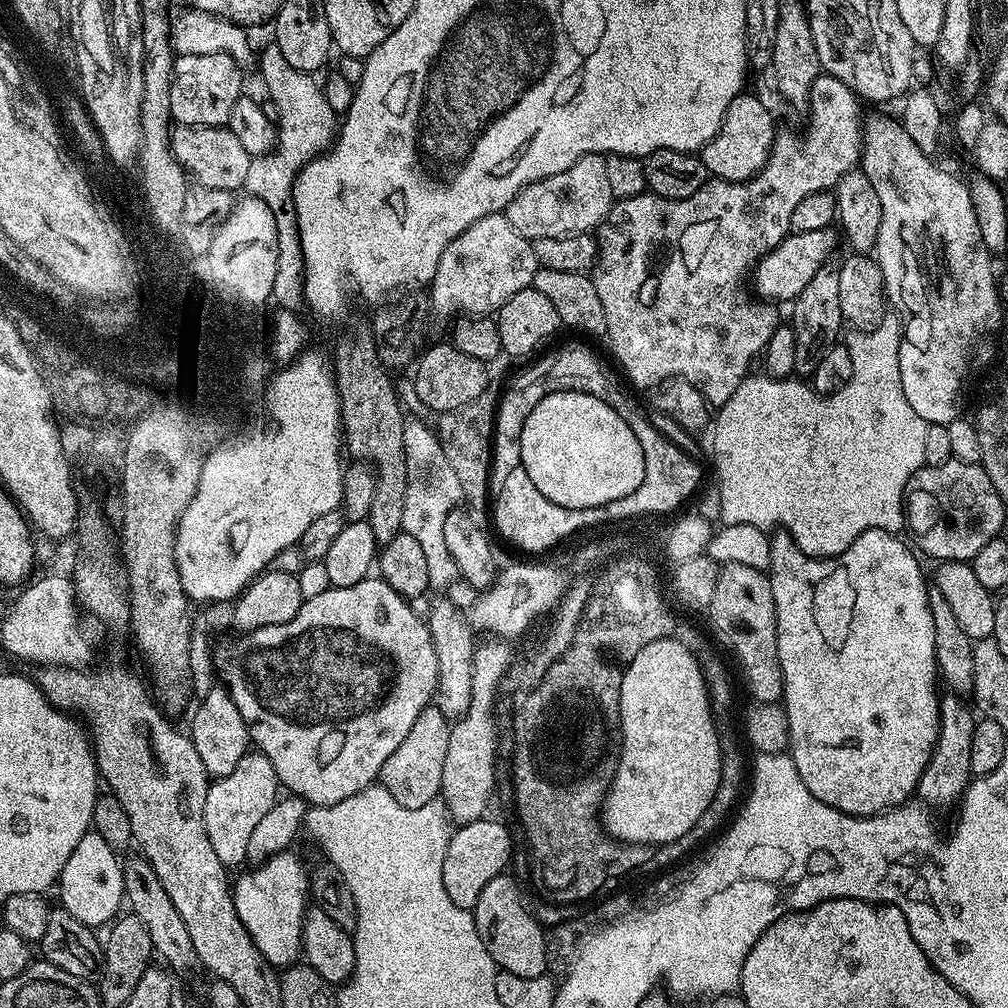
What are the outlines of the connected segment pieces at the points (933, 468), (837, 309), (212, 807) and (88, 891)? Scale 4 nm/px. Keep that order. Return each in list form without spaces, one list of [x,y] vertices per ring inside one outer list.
[[[958,459],[947,460],[941,464],[929,464],[916,471],[908,483],[906,496],[906,528],[912,531],[916,539],[915,547],[921,553],[933,556],[933,561],[946,560],[972,561],[974,554],[986,546],[986,542],[997,539],[1004,528],[1005,497],[998,494],[994,482],[986,474],[986,470],[979,463],[967,464]]]
[[[835,263],[823,264],[810,278],[810,283],[802,289],[795,300],[791,301],[792,320],[790,327],[794,330],[794,362],[795,375],[800,378],[810,378],[818,370],[818,362],[827,354],[828,349],[837,343],[836,331],[844,324],[844,315],[838,302],[839,267]]]
[[[249,750],[241,758],[230,774],[215,777],[209,783],[206,794],[206,834],[210,834],[210,846],[214,846],[214,854],[226,866],[233,866],[241,860],[248,860],[246,846],[249,845],[250,834],[262,816],[277,802],[278,781],[274,774],[274,766],[270,766],[270,758],[266,758],[259,750]]]
[[[89,830],[82,842],[74,846],[74,854],[70,854],[70,859],[60,875],[59,888],[59,903],[63,908],[87,928],[99,929],[99,924],[107,925],[117,919],[121,911],[120,904],[122,908],[126,900],[121,857],[114,850],[110,850],[110,846],[106,846],[106,838],[102,838],[102,834]]]

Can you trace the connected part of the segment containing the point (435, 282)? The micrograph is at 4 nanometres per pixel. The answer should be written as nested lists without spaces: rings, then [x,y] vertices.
[[[495,212],[486,218],[478,218],[450,246],[446,246],[444,253],[440,255],[438,270],[434,274],[430,291],[432,291],[432,308],[440,316],[452,316],[457,314],[492,314],[499,310],[518,290],[526,290],[532,287],[532,279],[538,267],[536,255],[532,249],[533,241],[528,240],[514,226],[510,226],[507,215]]]

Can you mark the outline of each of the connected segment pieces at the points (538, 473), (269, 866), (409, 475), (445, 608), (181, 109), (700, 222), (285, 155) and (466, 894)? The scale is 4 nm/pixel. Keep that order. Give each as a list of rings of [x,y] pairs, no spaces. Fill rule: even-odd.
[[[578,392],[550,393],[522,426],[521,466],[538,490],[558,506],[594,508],[633,494],[642,483],[643,456],[634,432],[606,402]]]
[[[287,850],[276,854],[275,856],[269,857],[263,863],[257,863],[255,866],[249,867],[249,872],[244,872],[240,877],[235,877],[234,883],[232,884],[232,901],[234,902],[234,910],[238,914],[238,918],[242,922],[242,926],[250,934],[250,938],[254,942],[254,946],[257,950],[263,954],[264,959],[277,970],[283,970],[299,961],[302,956],[302,949],[300,946],[300,939],[302,938],[302,922],[304,921],[304,913],[308,911],[310,907],[310,872],[304,864],[295,856],[292,850]]]
[[[412,416],[405,417],[403,422],[404,454],[406,460],[406,492],[404,492],[404,508],[402,510],[401,531],[409,534],[410,537],[417,539],[422,551],[425,553],[426,566],[429,567],[429,587],[435,591],[448,587],[455,579],[459,579],[458,568],[450,558],[444,540],[443,525],[445,518],[463,501],[462,487],[459,479],[453,471],[444,450],[440,444],[437,433],[430,429],[418,418]]]
[[[436,600],[426,611],[426,623],[428,632],[432,635],[432,645],[436,647],[436,657],[438,658],[438,678],[436,679],[436,694],[434,697],[435,707],[442,710],[442,714],[449,718],[459,718],[468,709],[468,699],[470,698],[470,686],[474,678],[474,666],[472,665],[472,653],[474,651],[474,629],[462,613],[456,609],[456,604],[452,600]]]
[[[227,53],[197,57],[177,55],[172,61],[170,110],[177,125],[189,128],[219,128],[227,125],[231,110],[245,91],[241,65]]]
[[[821,74],[810,90],[806,109],[808,129],[805,130],[804,137],[799,140],[794,133],[781,131],[777,135],[776,141],[772,143],[772,153],[769,154],[764,169],[752,179],[717,180],[712,178],[702,186],[702,190],[698,190],[698,194],[690,194],[690,198],[681,200],[662,198],[645,190],[642,194],[625,196],[613,203],[612,209],[608,211],[608,217],[604,219],[598,229],[598,259],[590,279],[594,290],[598,290],[598,299],[602,302],[602,310],[606,310],[606,340],[612,343],[612,348],[616,351],[616,360],[624,367],[623,375],[633,389],[652,387],[655,389],[675,377],[680,377],[692,383],[712,406],[724,404],[730,398],[730,394],[734,394],[734,390],[738,390],[738,386],[744,381],[745,376],[749,375],[751,368],[748,367],[751,366],[752,359],[755,356],[757,359],[763,353],[774,330],[781,327],[782,324],[780,312],[776,309],[779,307],[775,303],[765,302],[760,298],[752,301],[748,297],[749,289],[746,287],[746,281],[758,261],[770,250],[777,248],[792,232],[790,218],[794,215],[794,209],[798,207],[798,202],[802,202],[802,198],[806,198],[806,194],[835,189],[837,182],[861,163],[862,119],[860,120],[860,107],[862,107],[860,97],[850,90],[850,86],[846,86],[846,82],[827,74]]]
[[[268,42],[268,45],[265,46],[261,56],[259,53],[258,56],[258,64],[260,60],[260,74],[262,76],[262,80],[265,86],[268,88],[270,92],[271,98],[276,101],[276,112],[279,115],[277,120],[276,118],[276,131],[277,131],[277,139],[274,143],[273,151],[269,151],[266,154],[261,156],[253,157],[250,167],[246,174],[246,182],[244,183],[245,191],[254,197],[257,197],[260,201],[264,201],[266,206],[269,206],[270,212],[274,214],[275,218],[275,230],[278,231],[278,246],[276,249],[278,250],[278,265],[275,271],[275,286],[273,291],[277,291],[280,288],[303,288],[303,275],[304,275],[304,259],[301,258],[301,246],[300,246],[300,237],[297,234],[297,226],[296,226],[296,212],[292,206],[292,188],[293,182],[296,180],[297,174],[309,163],[309,161],[315,159],[317,156],[321,155],[332,143],[335,137],[335,134],[338,130],[338,114],[332,110],[328,100],[325,98],[325,94],[323,92],[323,87],[319,84],[319,81],[315,81],[316,78],[309,72],[304,72],[295,69],[294,66],[287,61],[285,57],[283,57],[282,50],[279,49],[278,45],[274,42]]]
[[[488,819],[461,824],[449,835],[446,858],[442,862],[442,886],[446,886],[446,894],[450,894],[454,906],[475,909],[478,894],[482,894],[486,882],[498,878],[509,867],[513,851],[508,824]]]

